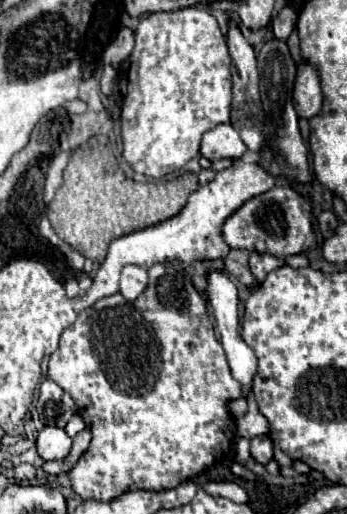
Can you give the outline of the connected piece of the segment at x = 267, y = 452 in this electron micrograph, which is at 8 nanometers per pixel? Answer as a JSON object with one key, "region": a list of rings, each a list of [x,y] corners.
{"region":[[[255,436],[251,440],[251,456],[255,458],[255,462],[259,464],[267,464],[269,460],[273,460],[273,442],[269,436]]]}

